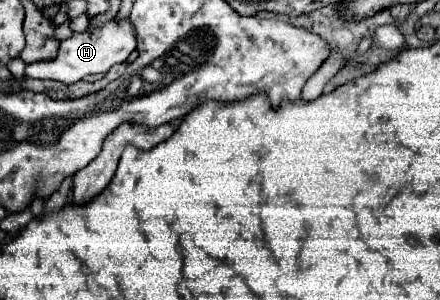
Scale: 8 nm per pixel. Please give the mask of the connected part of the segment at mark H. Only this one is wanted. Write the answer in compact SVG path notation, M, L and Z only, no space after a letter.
M111 18L99 28L91 28L91 24L89 24L85 32L75 32L71 38L61 40L57 58L29 64L25 68L25 76L57 80L61 84L75 84L89 74L105 74L113 64L125 62L135 48L137 48L137 34L133 30L131 20L129 18Z

